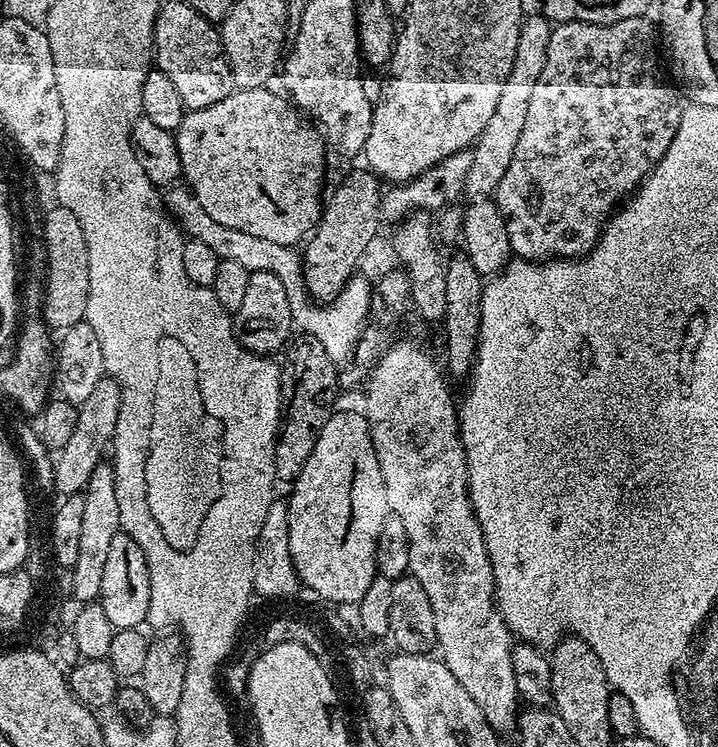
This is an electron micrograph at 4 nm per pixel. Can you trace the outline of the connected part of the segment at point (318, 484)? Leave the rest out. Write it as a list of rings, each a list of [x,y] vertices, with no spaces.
[[[333,411],[332,416],[322,426],[318,442],[314,442],[314,454],[306,458],[302,474],[291,481],[292,493],[286,497],[288,505],[288,537],[292,565],[301,585],[317,592],[332,604],[359,604],[362,594],[370,582],[378,575],[376,571],[376,551],[378,534],[382,534],[382,522],[390,515],[386,498],[386,482],[382,478],[382,466],[378,466],[378,454],[372,441],[372,425],[367,415],[360,412]]]

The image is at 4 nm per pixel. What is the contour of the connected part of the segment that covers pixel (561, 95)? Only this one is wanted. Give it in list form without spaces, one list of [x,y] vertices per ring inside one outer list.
[[[639,16],[638,18],[626,18],[626,22],[614,22],[613,24],[570,22],[569,24],[556,24],[553,27],[550,46],[546,50],[546,67],[542,70],[542,78],[538,78],[538,86],[534,86],[534,98],[530,98],[530,111],[526,114],[522,136],[518,139],[518,146],[514,150],[509,170],[494,193],[498,210],[506,222],[506,234],[510,234],[510,246],[519,259],[543,262],[589,255],[596,243],[600,241],[605,225],[613,219],[617,209],[643,185],[645,180],[651,177],[653,172],[659,169],[664,156],[668,155],[670,142],[676,140],[678,128],[683,120],[685,105],[680,104],[681,93],[677,85],[671,79],[668,81],[664,77],[664,68],[660,65],[660,52],[656,49],[658,28],[657,25],[655,28],[650,21],[648,16]]]

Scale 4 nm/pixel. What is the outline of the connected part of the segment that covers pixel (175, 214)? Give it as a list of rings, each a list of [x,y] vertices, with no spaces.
[[[172,186],[163,193],[163,203],[166,205],[173,220],[177,221],[183,235],[190,240],[203,242],[218,254],[220,260],[239,262],[249,270],[259,270],[274,274],[282,286],[286,286],[286,298],[290,298],[290,314],[293,325],[300,328],[305,337],[322,342],[326,346],[326,354],[330,354],[337,361],[351,361],[359,342],[360,336],[365,335],[368,320],[368,307],[374,304],[374,288],[357,274],[349,280],[347,286],[338,294],[338,298],[324,303],[317,302],[308,294],[304,282],[304,261],[301,253],[295,247],[286,244],[266,242],[266,238],[254,238],[254,234],[246,234],[243,230],[230,230],[230,226],[222,226],[222,222],[214,222],[206,210],[198,203],[191,191],[184,186]]]

